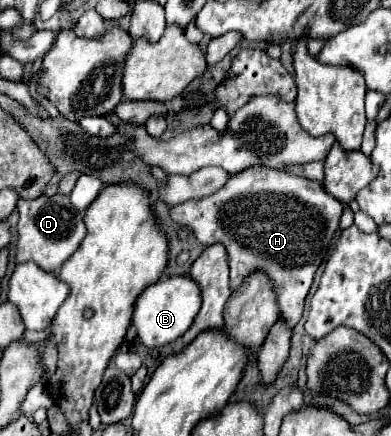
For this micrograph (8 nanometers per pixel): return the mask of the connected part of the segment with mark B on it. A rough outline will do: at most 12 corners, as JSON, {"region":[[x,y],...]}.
{"region":[[189,276],[161,278],[135,302],[149,348],[189,330],[201,290]]}

